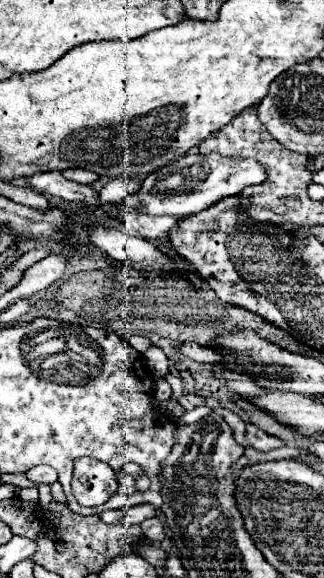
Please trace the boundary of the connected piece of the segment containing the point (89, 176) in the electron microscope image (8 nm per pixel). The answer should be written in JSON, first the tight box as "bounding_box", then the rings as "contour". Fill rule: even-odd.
{"bounding_box":[63,168,99,184],"contour":[[[71,168],[71,170],[63,172],[63,176],[73,180],[73,182],[79,182],[79,184],[91,184],[91,182],[99,180],[99,176],[95,172],[87,172],[83,168]]]}

